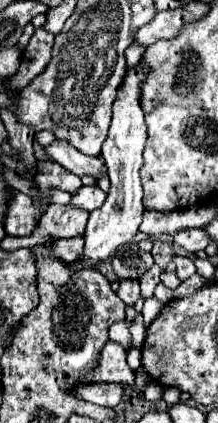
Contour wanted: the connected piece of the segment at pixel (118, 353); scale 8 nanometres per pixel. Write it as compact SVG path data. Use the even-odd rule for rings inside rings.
M108 340L106 346L100 352L98 364L94 366L94 370L84 376L84 382L118 382L118 384L126 384L130 386L138 398L142 398L142 392L138 390L136 382L134 382L134 372L128 368L126 364L126 350Z

